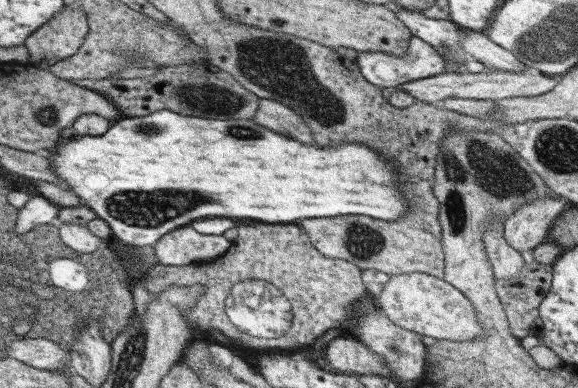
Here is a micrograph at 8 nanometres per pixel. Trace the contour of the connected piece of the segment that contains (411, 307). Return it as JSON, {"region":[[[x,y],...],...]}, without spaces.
{"region":[[[421,272],[391,274],[389,280],[383,284],[379,296],[375,298],[375,306],[381,312],[385,312],[393,324],[417,332],[419,336],[459,342],[483,334],[483,328],[477,324],[477,314],[471,308],[469,300],[461,296],[461,292],[457,292],[457,288],[453,288],[445,280]]]}

